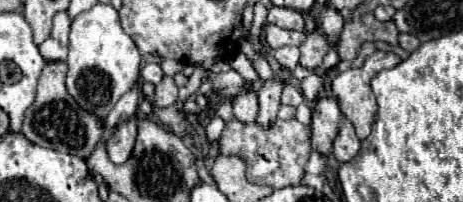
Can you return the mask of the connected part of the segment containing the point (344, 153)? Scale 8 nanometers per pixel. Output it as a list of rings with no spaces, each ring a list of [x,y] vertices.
[[[343,118],[341,120],[341,130],[339,130],[339,134],[337,134],[335,142],[333,142],[335,158],[339,162],[349,162],[349,160],[353,160],[357,156],[359,146],[361,146],[361,140],[357,138],[353,124],[347,118]]]

